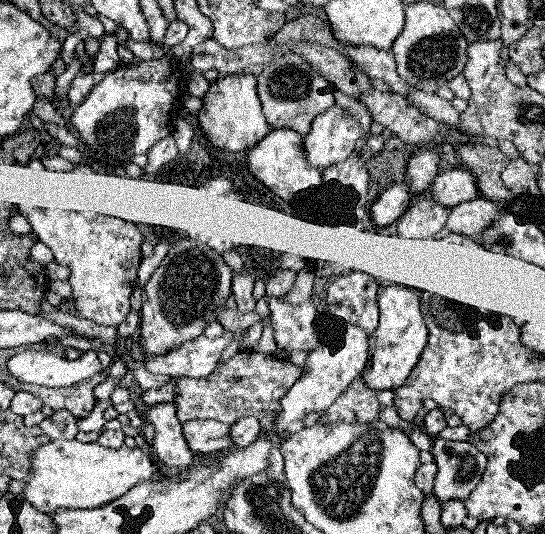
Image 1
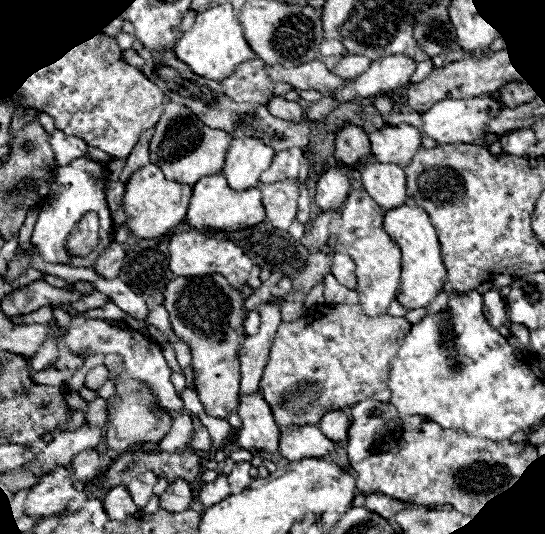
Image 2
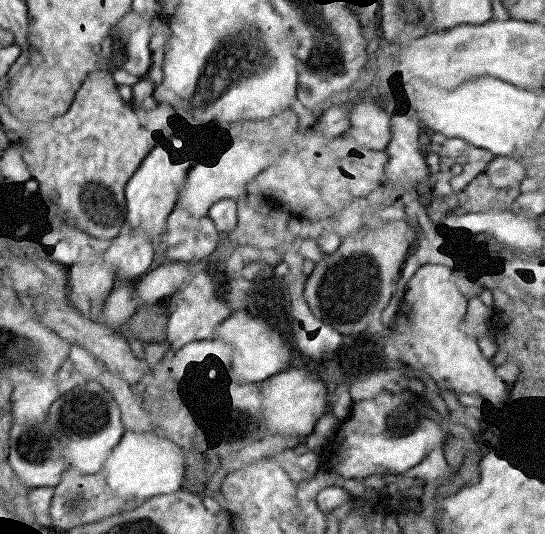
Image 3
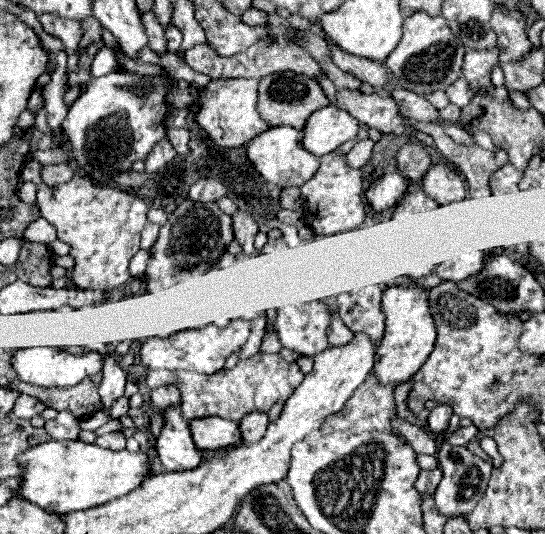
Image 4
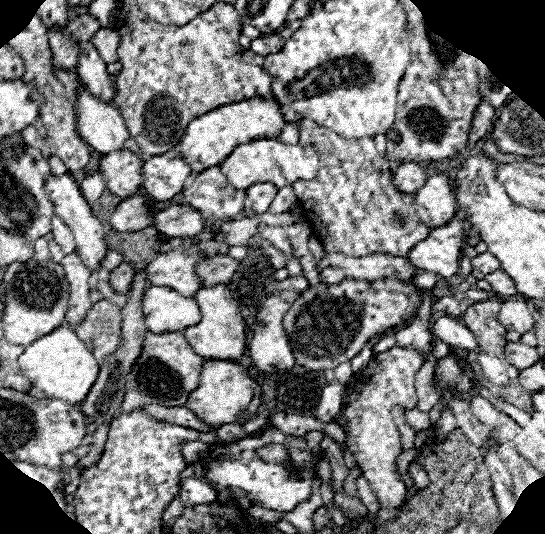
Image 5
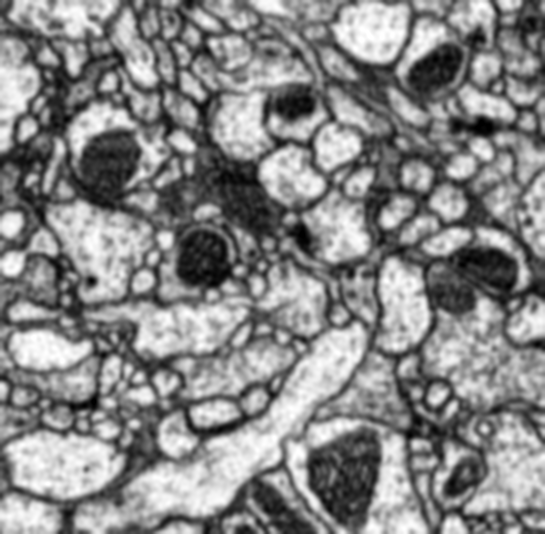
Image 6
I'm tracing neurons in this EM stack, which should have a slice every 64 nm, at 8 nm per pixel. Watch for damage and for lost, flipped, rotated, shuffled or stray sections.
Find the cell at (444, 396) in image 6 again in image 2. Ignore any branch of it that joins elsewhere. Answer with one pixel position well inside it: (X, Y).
(496, 313)

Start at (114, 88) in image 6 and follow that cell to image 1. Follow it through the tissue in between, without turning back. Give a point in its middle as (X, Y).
(108, 58)

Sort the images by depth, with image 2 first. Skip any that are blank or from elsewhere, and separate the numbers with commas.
2, 5, 3, 1, 4, 6

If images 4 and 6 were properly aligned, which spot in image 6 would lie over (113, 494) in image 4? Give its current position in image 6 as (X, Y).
(111, 482)

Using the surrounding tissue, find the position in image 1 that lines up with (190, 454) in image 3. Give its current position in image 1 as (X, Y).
(320, 42)

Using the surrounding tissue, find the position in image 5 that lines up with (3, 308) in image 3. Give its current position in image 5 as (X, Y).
(24, 156)

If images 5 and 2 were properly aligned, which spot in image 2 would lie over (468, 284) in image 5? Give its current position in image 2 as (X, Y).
(221, 456)

